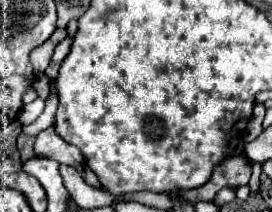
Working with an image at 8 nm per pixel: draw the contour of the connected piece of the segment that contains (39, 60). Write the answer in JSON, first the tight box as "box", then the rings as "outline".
{"box":[31,29,67,73],"outline":[[[57,29],[43,45],[39,45],[39,47],[31,53],[31,65],[33,65],[35,73],[43,73],[43,71],[47,69],[55,45],[61,43],[65,37],[67,37],[67,31],[65,31],[65,29]]]}

